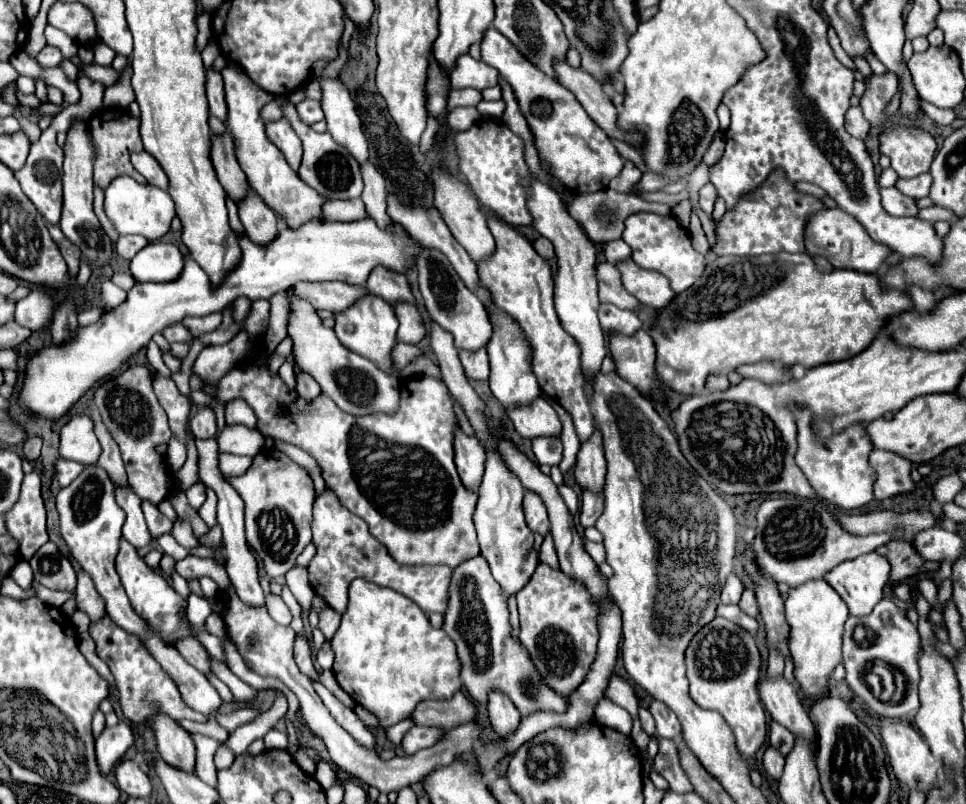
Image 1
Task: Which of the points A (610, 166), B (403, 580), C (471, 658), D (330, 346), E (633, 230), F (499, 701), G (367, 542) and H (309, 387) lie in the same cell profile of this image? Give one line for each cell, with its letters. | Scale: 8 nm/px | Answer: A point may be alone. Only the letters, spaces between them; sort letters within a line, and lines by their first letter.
A
B G
C
D
E
F
H

